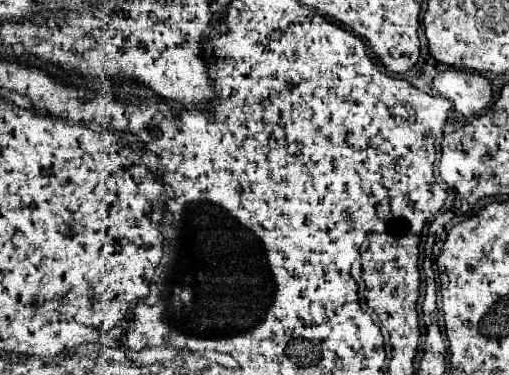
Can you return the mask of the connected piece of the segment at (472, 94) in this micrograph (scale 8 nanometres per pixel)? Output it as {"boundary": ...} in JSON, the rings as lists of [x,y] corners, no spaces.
{"boundary":[[[449,68],[440,71],[433,79],[433,84],[441,96],[447,97],[455,111],[461,113],[463,117],[477,115],[493,99],[489,79],[469,69]]]}

